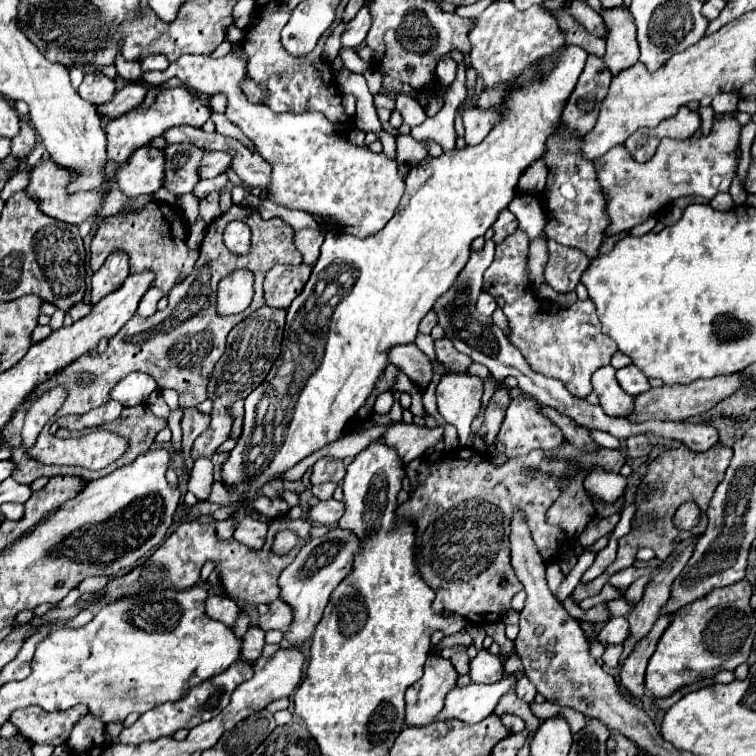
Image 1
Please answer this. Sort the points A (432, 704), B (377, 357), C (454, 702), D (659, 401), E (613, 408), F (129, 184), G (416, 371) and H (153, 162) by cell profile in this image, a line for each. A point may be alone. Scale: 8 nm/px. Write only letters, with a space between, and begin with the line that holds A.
A
B
C
D
E
F H
G

